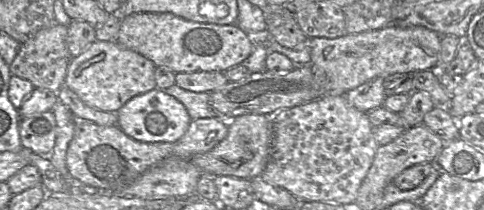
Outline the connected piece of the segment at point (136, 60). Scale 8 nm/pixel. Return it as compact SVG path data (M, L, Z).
M96 40L83 53L71 59L64 85L88 106L102 111L117 112L131 98L156 88L155 69L156 65L150 59L121 46L116 41Z

